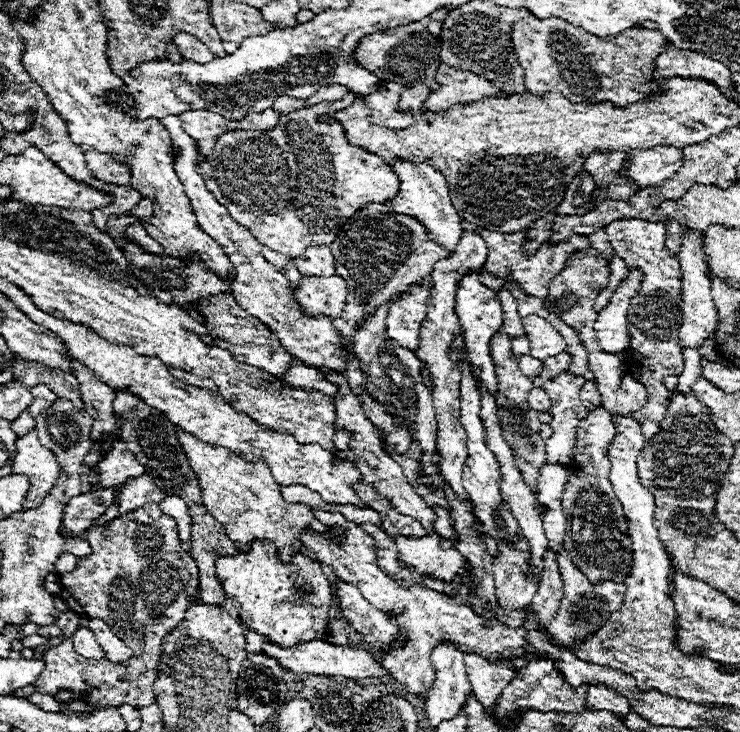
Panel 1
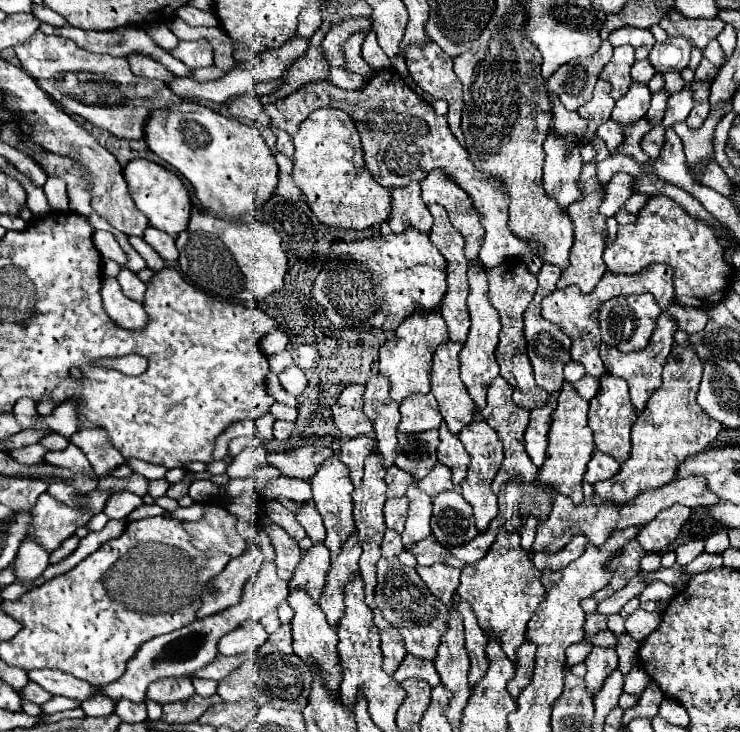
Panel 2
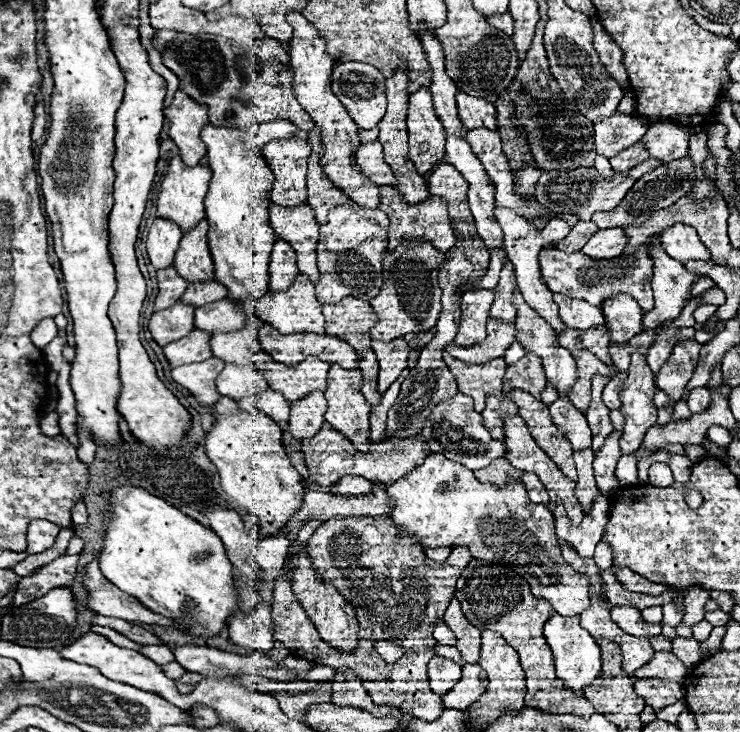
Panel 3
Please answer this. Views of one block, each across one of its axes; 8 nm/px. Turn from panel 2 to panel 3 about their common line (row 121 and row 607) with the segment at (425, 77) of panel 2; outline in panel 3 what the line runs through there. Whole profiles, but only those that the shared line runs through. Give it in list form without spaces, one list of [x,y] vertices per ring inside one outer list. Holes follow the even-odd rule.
[[[456,598],[450,600],[448,610],[444,612],[444,622],[450,626],[450,630],[456,634],[456,648],[462,654],[462,660],[466,664],[470,662],[478,662],[478,654],[480,654],[480,638],[482,632],[478,628],[474,628],[462,614],[460,610],[460,602]]]

